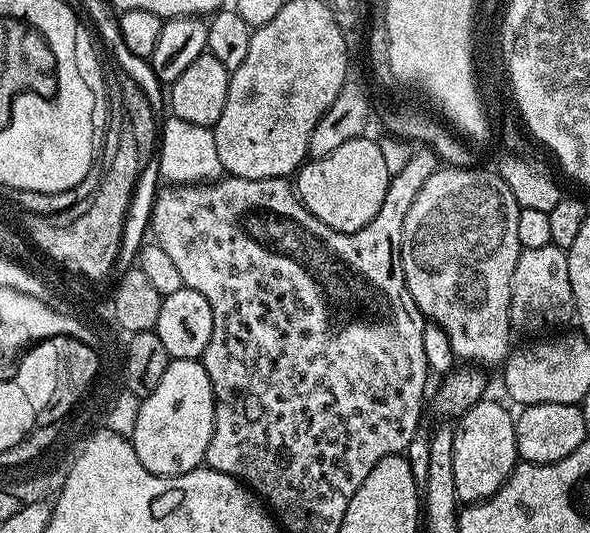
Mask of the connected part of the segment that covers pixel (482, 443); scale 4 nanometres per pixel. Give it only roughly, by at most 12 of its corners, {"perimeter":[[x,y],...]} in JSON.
{"perimeter":[[482,397],[456,420],[455,493],[490,499],[519,462],[514,412]]}

